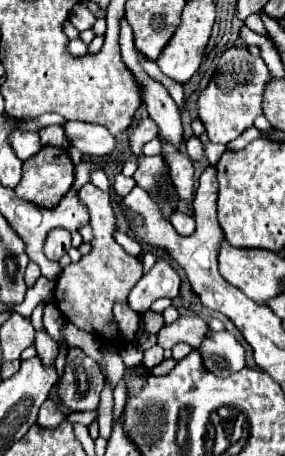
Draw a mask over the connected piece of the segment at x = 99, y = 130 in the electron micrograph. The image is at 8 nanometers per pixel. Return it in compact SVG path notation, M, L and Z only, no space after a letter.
M68 122L64 124L64 132L72 146L92 156L108 156L116 148L116 138L104 126L98 124Z

